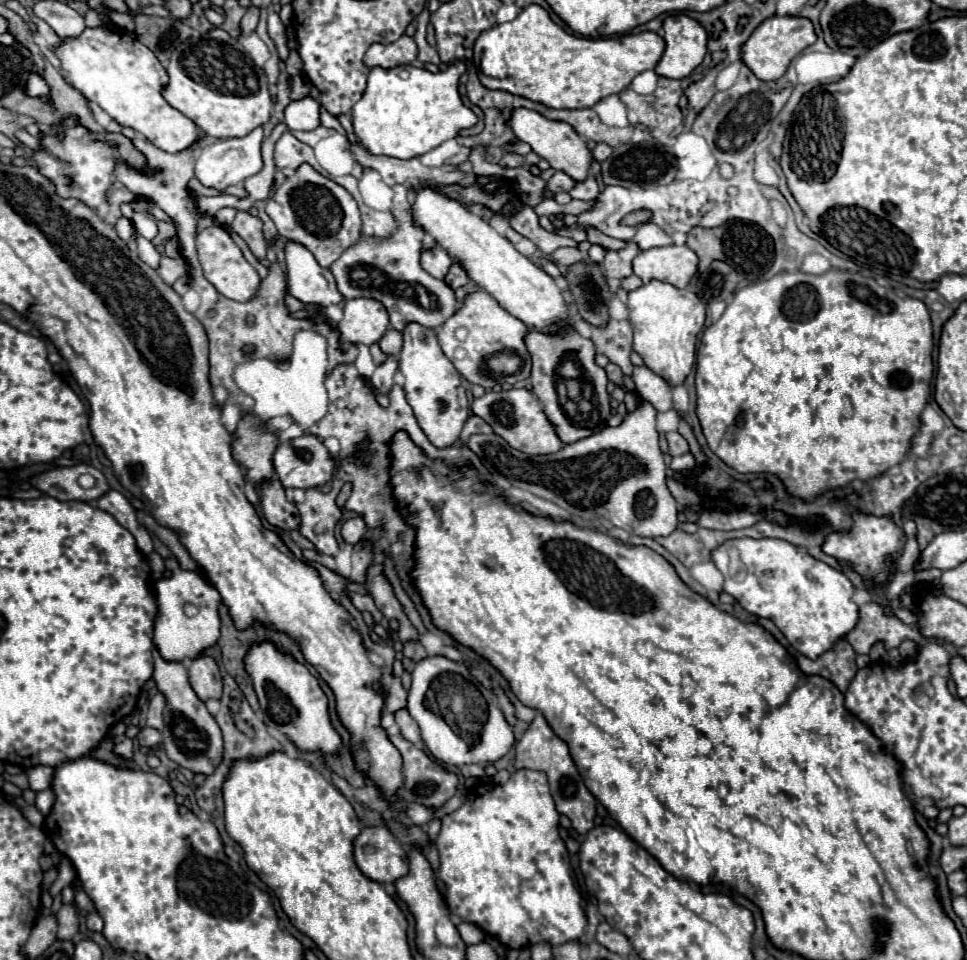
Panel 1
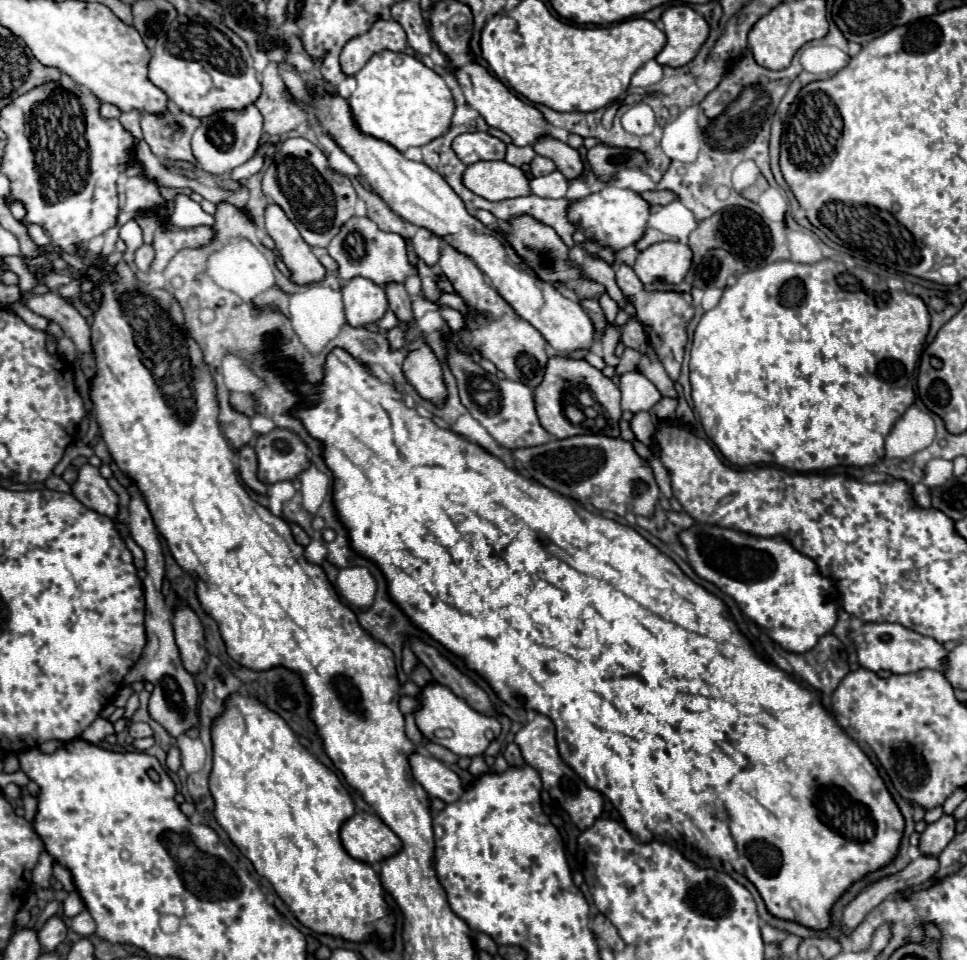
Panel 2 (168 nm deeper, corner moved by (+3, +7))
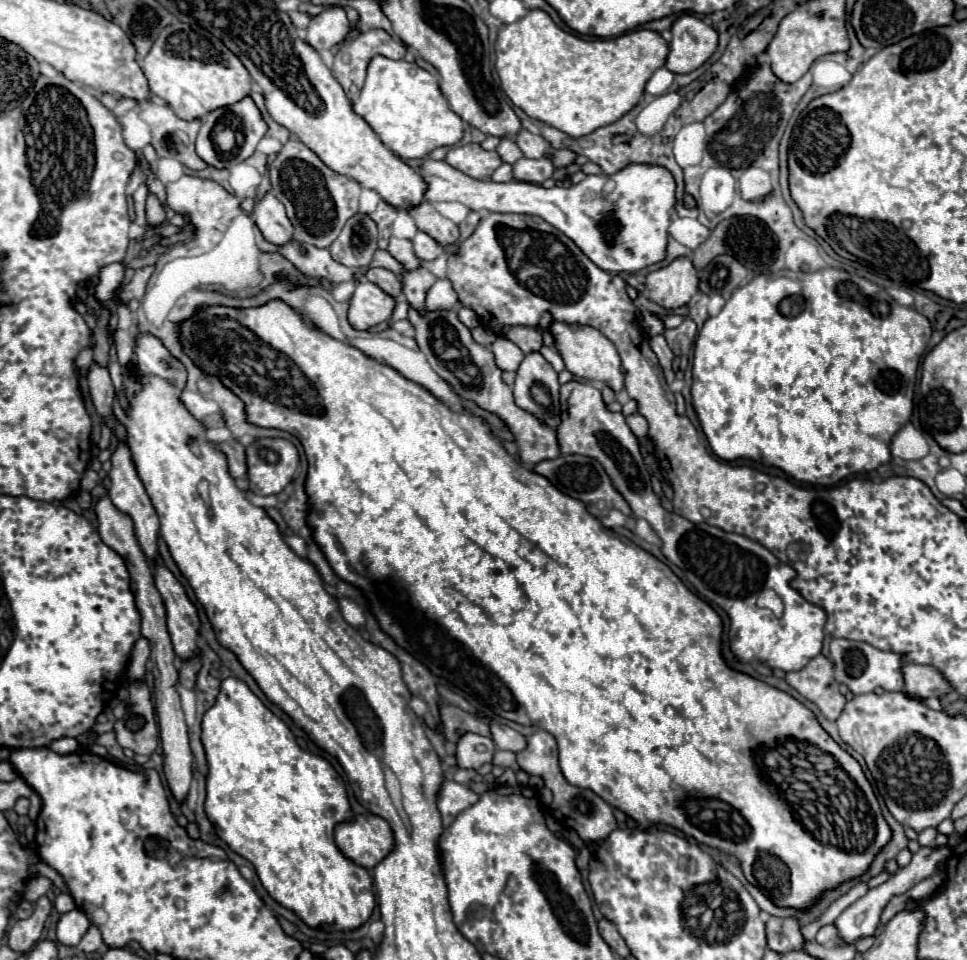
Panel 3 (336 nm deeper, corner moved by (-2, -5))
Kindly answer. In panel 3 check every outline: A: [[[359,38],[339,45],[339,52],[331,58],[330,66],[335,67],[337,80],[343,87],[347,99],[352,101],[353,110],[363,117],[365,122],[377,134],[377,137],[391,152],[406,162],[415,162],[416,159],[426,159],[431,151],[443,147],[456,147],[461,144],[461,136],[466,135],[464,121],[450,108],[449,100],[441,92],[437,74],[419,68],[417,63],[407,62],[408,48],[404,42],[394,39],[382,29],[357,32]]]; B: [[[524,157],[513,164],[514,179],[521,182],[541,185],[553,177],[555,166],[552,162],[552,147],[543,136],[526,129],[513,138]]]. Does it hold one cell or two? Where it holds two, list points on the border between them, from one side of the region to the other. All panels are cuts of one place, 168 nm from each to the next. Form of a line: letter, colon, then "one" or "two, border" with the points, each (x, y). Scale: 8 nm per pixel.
A: two, border (406, 58), (393, 59), (376, 54), (368, 62), (363, 85), (352, 101)
B: two, border (524, 157), (538, 158), (544, 156), (551, 159)

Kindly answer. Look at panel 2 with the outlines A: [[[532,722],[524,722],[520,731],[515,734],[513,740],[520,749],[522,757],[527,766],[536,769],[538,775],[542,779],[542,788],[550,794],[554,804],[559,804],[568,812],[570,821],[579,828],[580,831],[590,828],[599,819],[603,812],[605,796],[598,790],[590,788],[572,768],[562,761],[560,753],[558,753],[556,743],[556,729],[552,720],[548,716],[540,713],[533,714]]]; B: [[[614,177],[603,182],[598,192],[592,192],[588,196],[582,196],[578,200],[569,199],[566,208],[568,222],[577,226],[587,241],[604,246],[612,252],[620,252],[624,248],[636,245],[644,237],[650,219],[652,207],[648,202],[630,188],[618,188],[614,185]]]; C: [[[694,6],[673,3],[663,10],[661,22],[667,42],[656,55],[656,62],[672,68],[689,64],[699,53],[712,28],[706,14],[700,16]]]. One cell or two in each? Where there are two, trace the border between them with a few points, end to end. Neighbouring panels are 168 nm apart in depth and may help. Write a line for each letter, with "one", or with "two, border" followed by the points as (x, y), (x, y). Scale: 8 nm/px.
A: one
B: one
C: one

